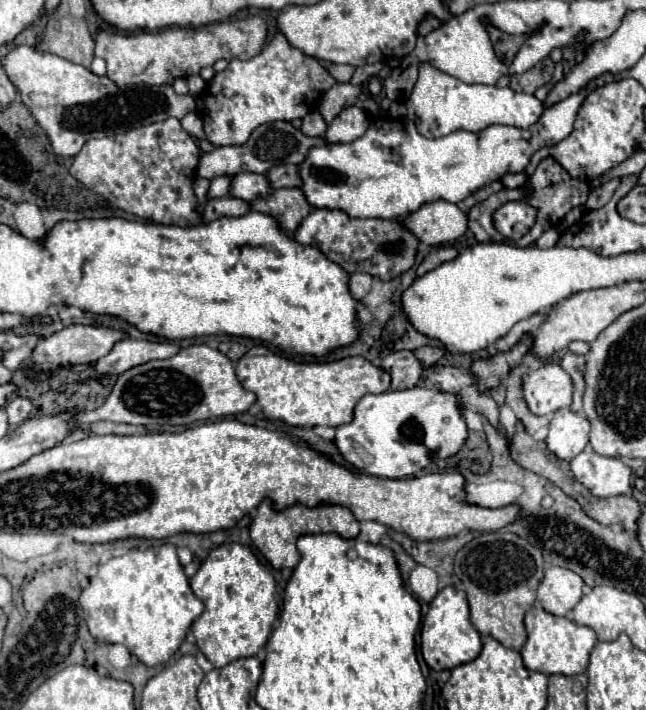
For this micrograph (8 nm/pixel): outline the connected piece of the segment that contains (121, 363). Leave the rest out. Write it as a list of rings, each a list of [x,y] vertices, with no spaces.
[[[123,339],[119,341],[113,351],[105,357],[101,357],[95,363],[97,375],[111,373],[119,375],[125,373],[131,367],[143,365],[153,359],[169,359],[181,351],[179,345],[171,341],[143,341],[143,339]]]

